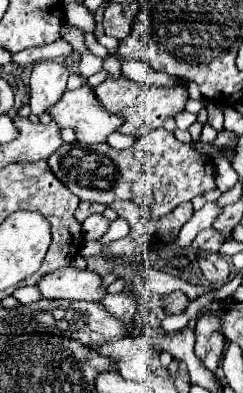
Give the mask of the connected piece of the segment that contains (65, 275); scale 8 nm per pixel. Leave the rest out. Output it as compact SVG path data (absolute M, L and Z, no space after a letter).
M70 265L44 275L36 287L44 299L98 301L106 295L106 287L100 285L100 277L94 271L76 269Z

